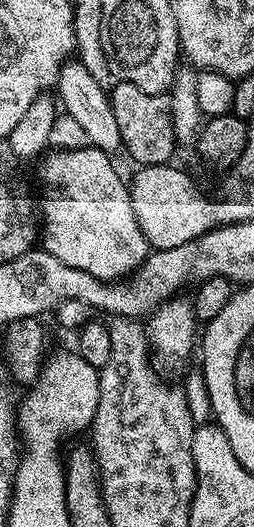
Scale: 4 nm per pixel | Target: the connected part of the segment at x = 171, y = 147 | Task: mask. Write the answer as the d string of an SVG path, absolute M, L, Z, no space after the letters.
M117 82L115 86L116 88L111 88L110 100L114 121L118 121L118 133L120 134L120 146L123 154L128 154L136 162L136 165L158 167L167 164L171 160L168 158L178 150L174 125L172 124L171 98L167 94L151 95L138 89L138 85L130 85L129 83Z

